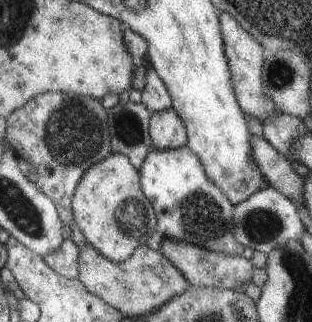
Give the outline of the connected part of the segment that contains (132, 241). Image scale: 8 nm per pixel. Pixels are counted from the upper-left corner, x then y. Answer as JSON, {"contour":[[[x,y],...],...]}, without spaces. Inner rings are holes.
{"contour":[[[113,153],[112,157],[107,157],[106,160],[99,161],[98,164],[87,169],[87,173],[84,173],[83,179],[80,180],[79,187],[76,188],[72,205],[75,222],[84,234],[87,243],[114,262],[128,259],[140,245],[148,243],[148,239],[158,228],[159,221],[156,217],[155,206],[148,201],[147,194],[143,192],[139,170],[131,164],[129,157],[120,153]]]}

